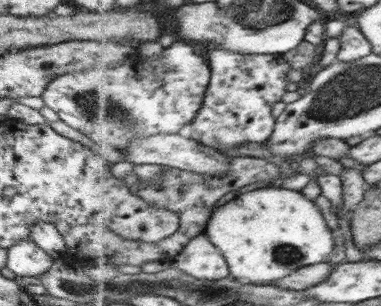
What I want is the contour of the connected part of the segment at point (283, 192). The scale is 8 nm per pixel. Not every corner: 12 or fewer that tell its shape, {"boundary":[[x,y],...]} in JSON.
{"boundary":[[304,192],[228,197],[206,233],[232,276],[273,284],[338,234]]}

